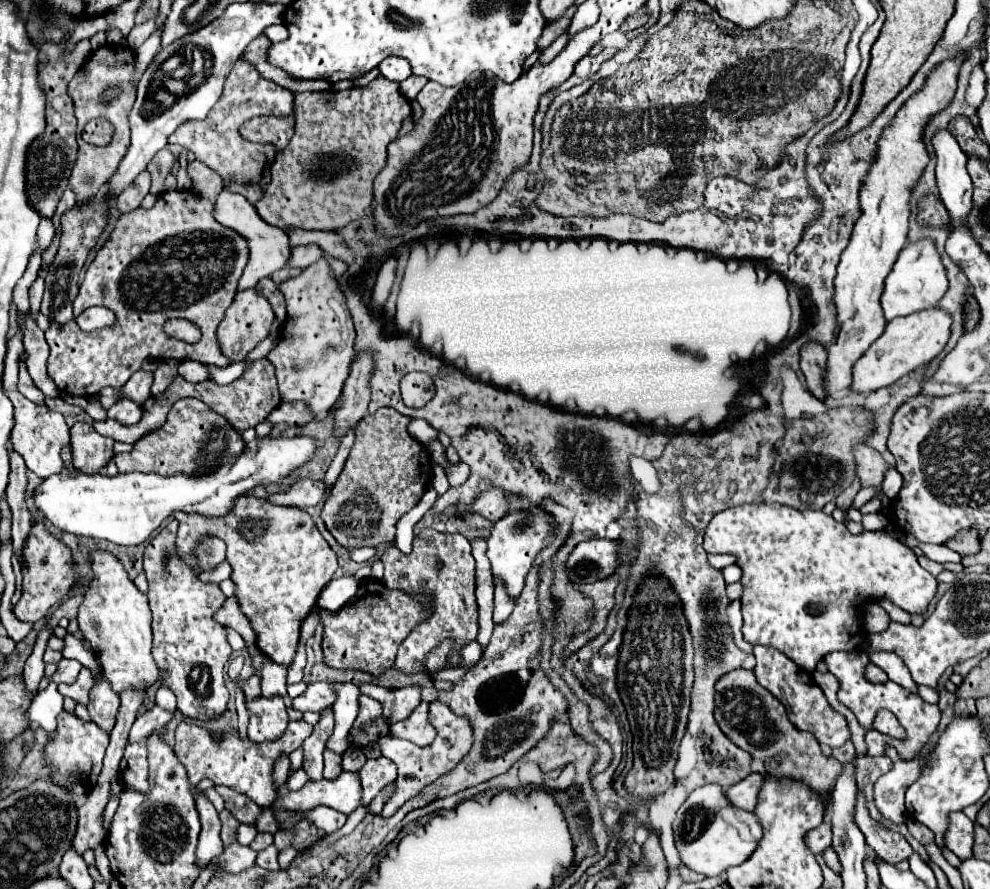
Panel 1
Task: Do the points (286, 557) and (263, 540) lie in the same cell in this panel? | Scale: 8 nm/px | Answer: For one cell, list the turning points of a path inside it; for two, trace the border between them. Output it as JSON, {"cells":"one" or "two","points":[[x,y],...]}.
{"cells":"one","points":[[275,548]]}

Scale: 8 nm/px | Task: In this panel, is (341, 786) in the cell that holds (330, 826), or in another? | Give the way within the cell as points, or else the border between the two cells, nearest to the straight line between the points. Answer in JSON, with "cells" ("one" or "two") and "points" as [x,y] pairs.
{"cells":"two","points":[[304,813],[315,806],[328,806],[333,808],[333,810],[338,810],[348,815]]}

